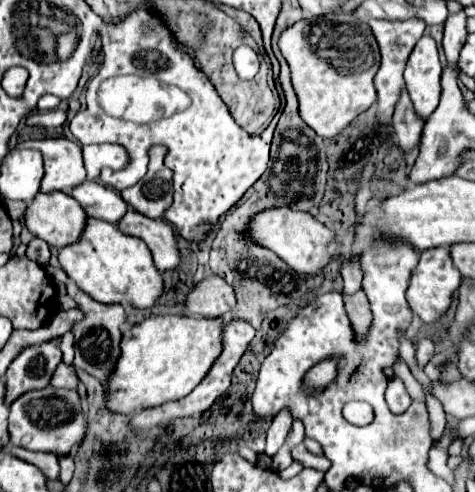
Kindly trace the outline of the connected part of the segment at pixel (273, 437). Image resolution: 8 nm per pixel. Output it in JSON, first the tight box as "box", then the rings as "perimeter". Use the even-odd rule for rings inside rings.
{"box":[264,411,292,457],"perimeter":[[[280,411],[280,415],[272,421],[272,425],[268,429],[268,441],[266,441],[266,451],[264,451],[268,457],[272,457],[282,447],[290,425],[292,425],[290,411]]]}

